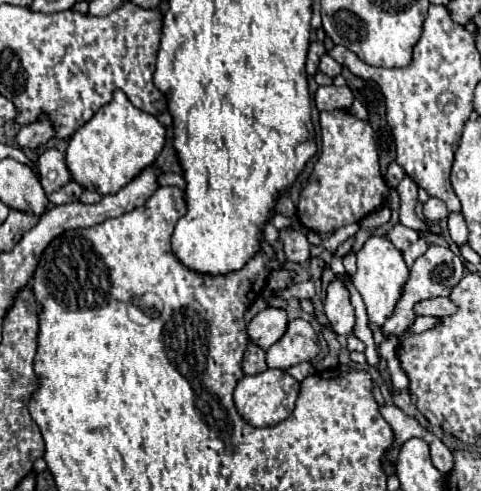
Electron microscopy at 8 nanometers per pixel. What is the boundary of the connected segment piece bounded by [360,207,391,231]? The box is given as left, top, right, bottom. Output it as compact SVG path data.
M384 207L379 213L371 215L368 218L365 218L361 224L361 228L367 228L370 231L382 227L384 224L389 222L391 211L389 207Z

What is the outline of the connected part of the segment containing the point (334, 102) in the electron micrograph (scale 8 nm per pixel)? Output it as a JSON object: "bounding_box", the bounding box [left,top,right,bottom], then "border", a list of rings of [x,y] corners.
{"bounding_box":[315,87,353,111],"border":[[[319,87],[315,93],[315,107],[319,111],[349,109],[353,103],[353,93],[349,87]]]}

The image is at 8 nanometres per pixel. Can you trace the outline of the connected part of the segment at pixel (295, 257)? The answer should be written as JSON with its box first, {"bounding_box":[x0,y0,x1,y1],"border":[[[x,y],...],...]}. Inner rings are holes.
{"bounding_box":[279,227,309,263],"border":[[[291,227],[279,231],[279,239],[285,249],[285,257],[293,263],[304,263],[309,261],[309,241],[301,231],[295,231]]]}

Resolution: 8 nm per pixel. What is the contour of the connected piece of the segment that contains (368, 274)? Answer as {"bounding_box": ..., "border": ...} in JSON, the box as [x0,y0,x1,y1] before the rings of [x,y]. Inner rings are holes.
{"bounding_box":[353,233,409,329],"border":[[[371,233],[371,237],[357,251],[357,271],[353,275],[353,283],[367,305],[371,329],[383,327],[385,319],[393,313],[407,279],[409,279],[409,267],[405,265],[403,253],[389,241],[385,233]]]}

